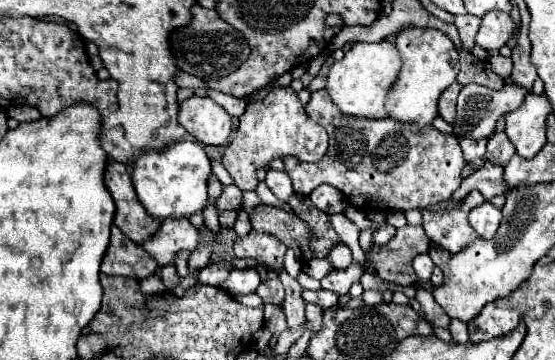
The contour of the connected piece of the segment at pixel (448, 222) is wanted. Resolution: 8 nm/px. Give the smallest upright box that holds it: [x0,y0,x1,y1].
[423,191,485,253]

